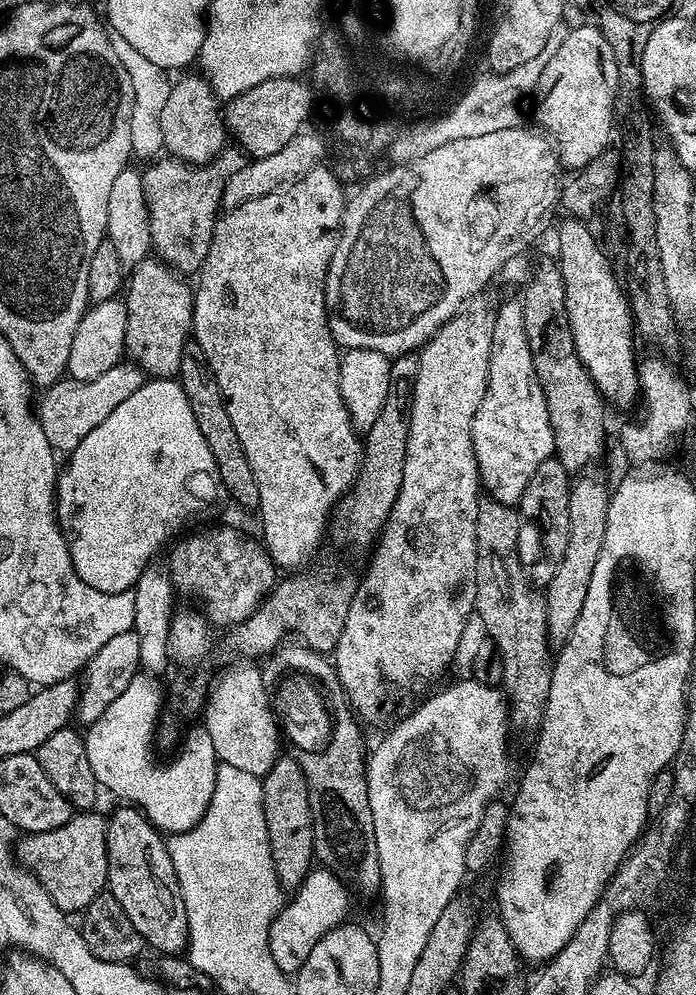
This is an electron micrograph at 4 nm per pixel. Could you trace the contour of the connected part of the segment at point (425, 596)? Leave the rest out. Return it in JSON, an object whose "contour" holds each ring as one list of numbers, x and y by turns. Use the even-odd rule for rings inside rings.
{"contour":[[488,295,472,297,418,352,420,369,412,391,402,486,384,531,374,545,372,565,362,576,363,594,353,598,344,632,334,649,334,667,344,687,344,695,352,705,353,713,365,725,391,725,392,715,411,696,423,697,429,691,427,688,447,670,464,636,464,612,456,601,456,591,463,586,467,576,469,579,473,575,476,567,476,523,482,485,472,431,474,414,478,414,478,406,482,406,488,385,498,307,498,300]]}

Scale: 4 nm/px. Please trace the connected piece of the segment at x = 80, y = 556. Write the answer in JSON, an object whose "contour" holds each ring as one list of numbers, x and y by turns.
{"contour":[[148,378,145,379,144,385,126,402,121,402,118,407,67,457,68,465,61,467,58,472,56,481,56,517,60,521,61,529,65,536,68,537,68,549,74,562,74,570,78,570,78,578,86,582,86,586,94,586,94,590,102,590,106,594,123,594,136,587,140,575,147,570,148,566,157,558,156,551,159,550,160,544,167,542,171,536,179,534,183,528,195,529,195,524,200,524,203,520,212,520,224,508,224,500,229,499,226,486,218,474,218,466,214,462,214,454,210,454,210,446,206,446,206,438,202,438,202,430,198,430,198,421,194,419,194,410,190,410,190,398,186,398,186,390,182,390,179,379,176,378]]}

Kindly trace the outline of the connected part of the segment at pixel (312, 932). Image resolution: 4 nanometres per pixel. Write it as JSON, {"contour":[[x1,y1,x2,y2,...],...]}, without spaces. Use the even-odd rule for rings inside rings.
{"contour":[[323,866,313,867,312,871,308,873,308,877,300,884,296,895,298,896,294,900,289,899,280,909,268,935,270,958,274,958,278,970,282,970,286,974,299,972,300,967,306,962,306,958,310,958,310,950,314,950,317,942,327,932,339,928,349,919,349,889,344,881]]}

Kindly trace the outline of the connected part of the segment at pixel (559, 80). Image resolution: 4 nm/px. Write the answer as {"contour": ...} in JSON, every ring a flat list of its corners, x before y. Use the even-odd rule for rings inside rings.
{"contour":[[595,23,580,24,577,28,575,26,569,27,562,46,551,49,549,61,546,62,545,69,542,70,534,91,537,120,535,123,558,145,565,169,584,169,603,152,609,151,611,144,608,143,612,140,614,100,617,87,618,65,614,62,614,50,610,50,610,42,606,42,599,27]]}

